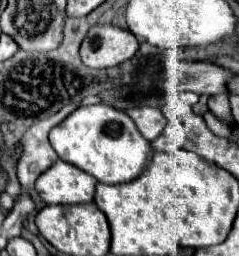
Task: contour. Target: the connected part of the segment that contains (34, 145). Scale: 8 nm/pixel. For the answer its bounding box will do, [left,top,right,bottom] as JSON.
[18,105,76,189]

